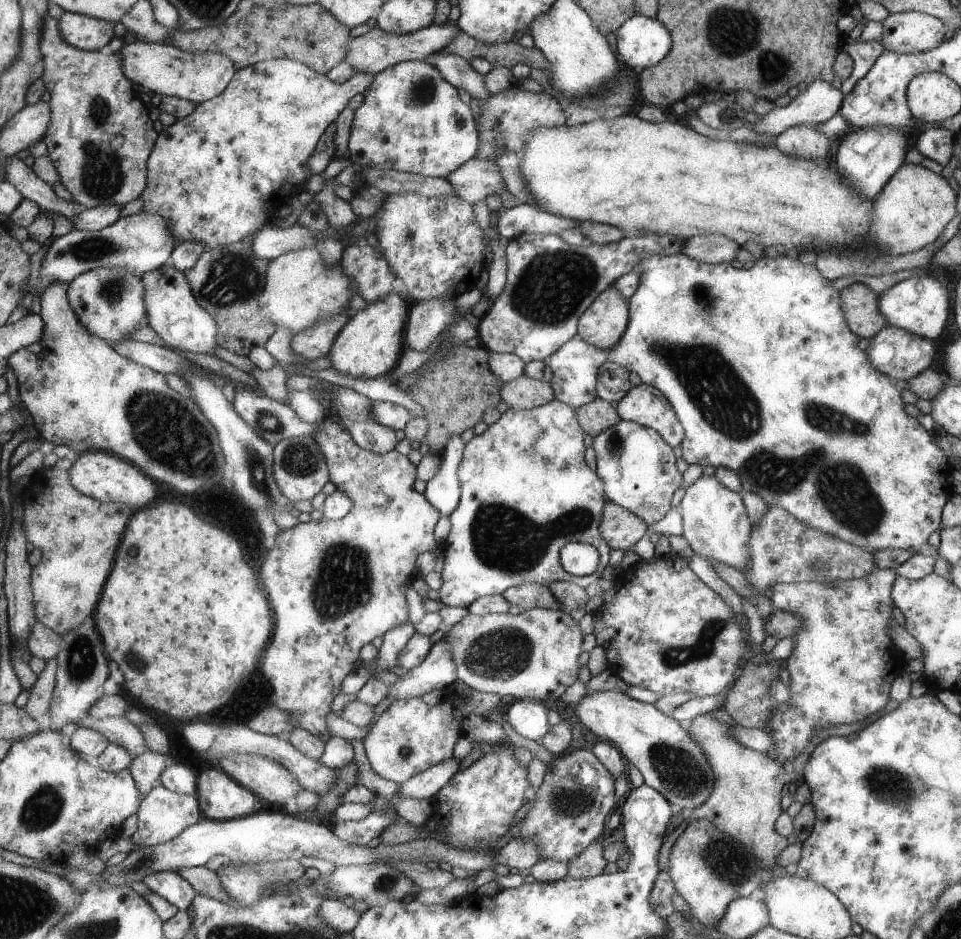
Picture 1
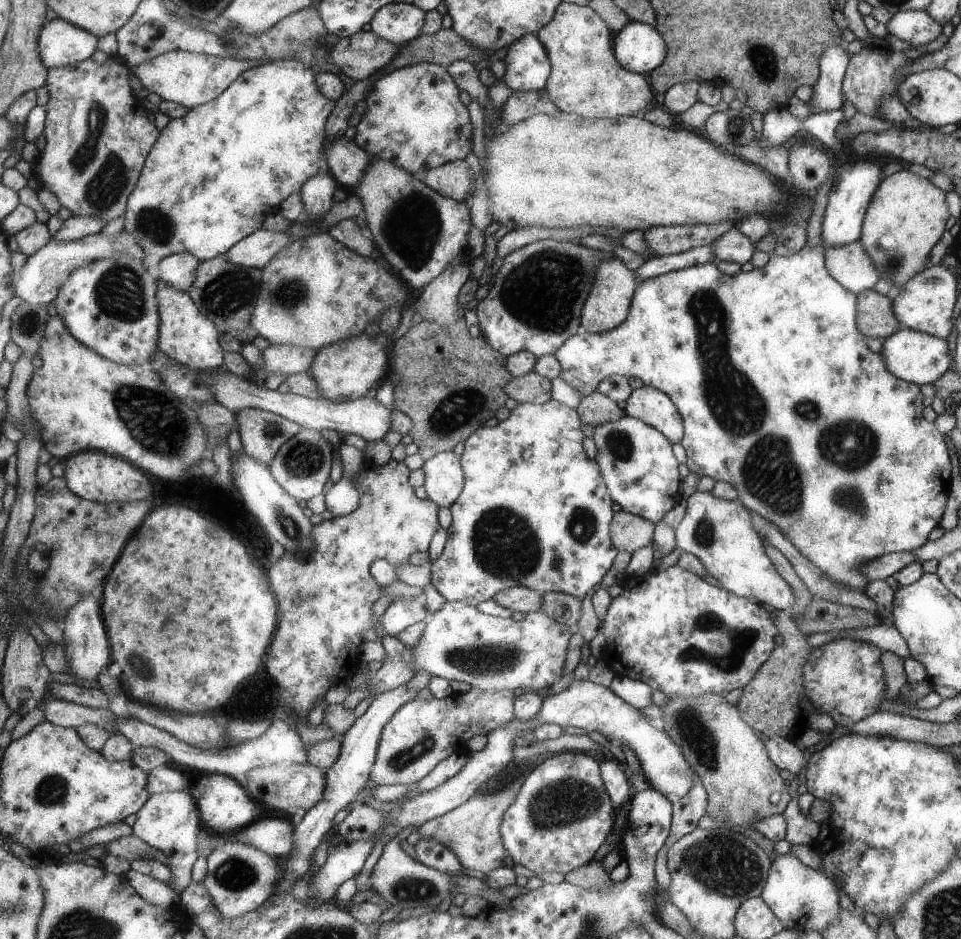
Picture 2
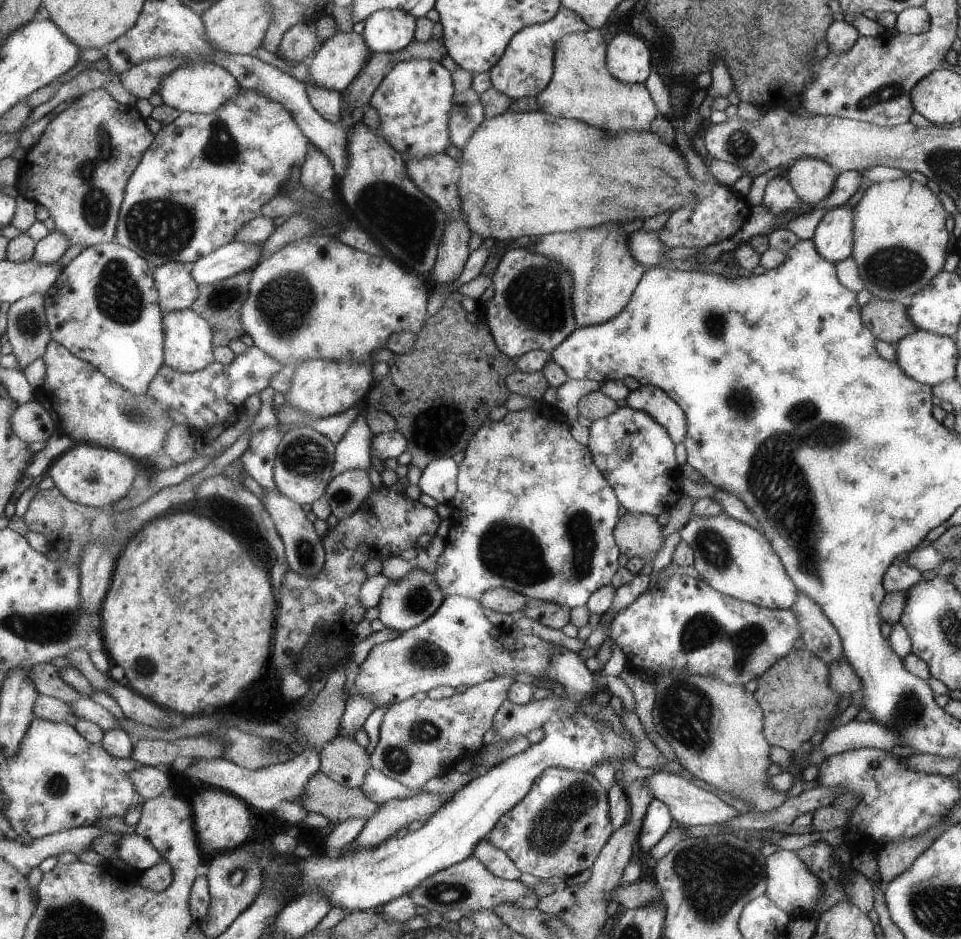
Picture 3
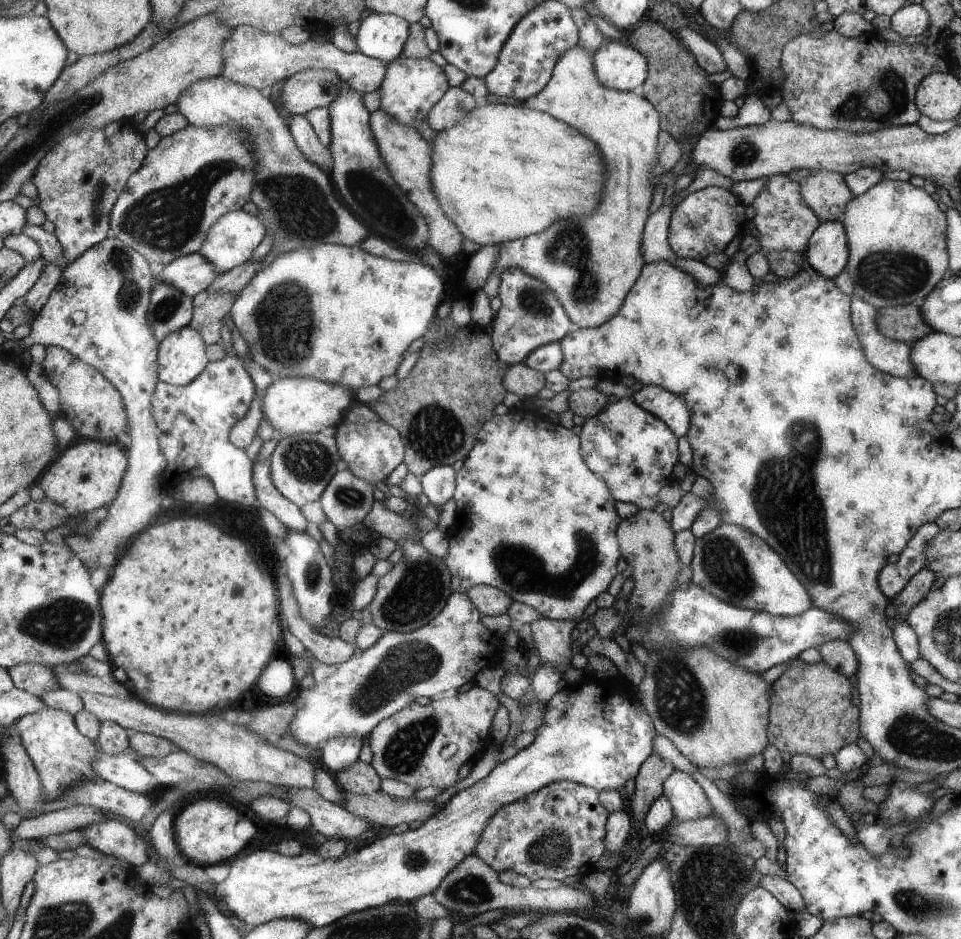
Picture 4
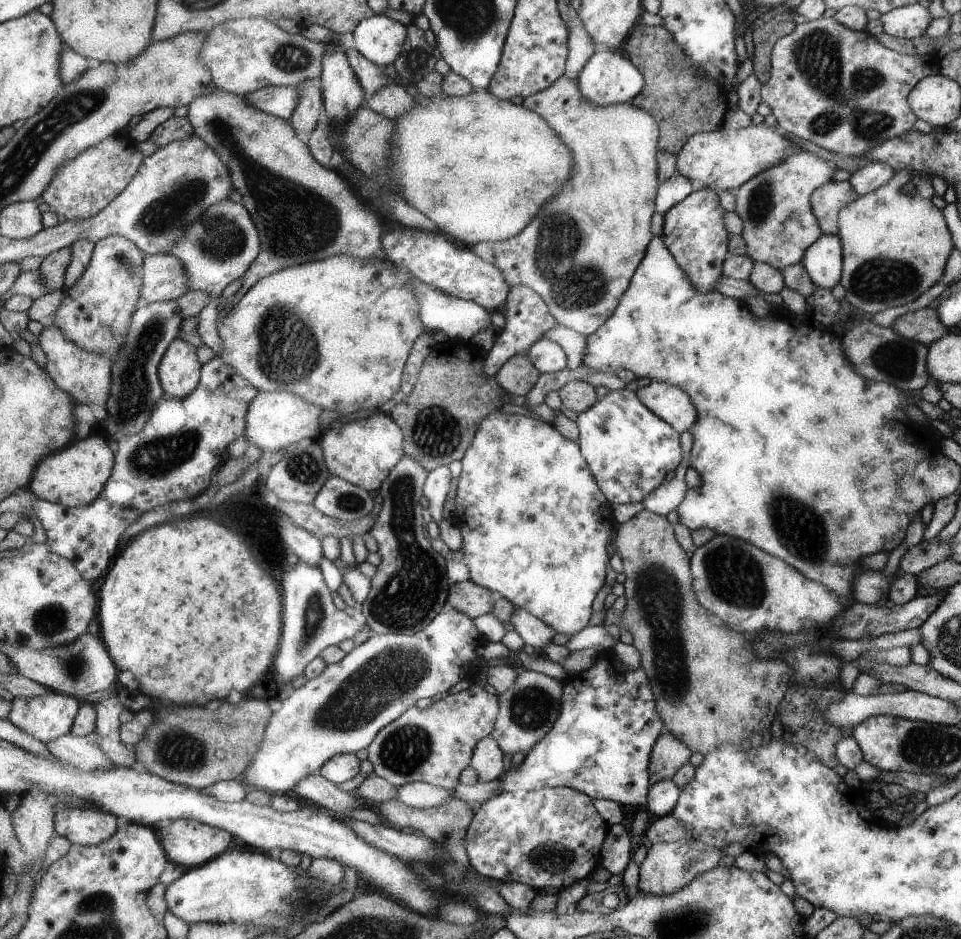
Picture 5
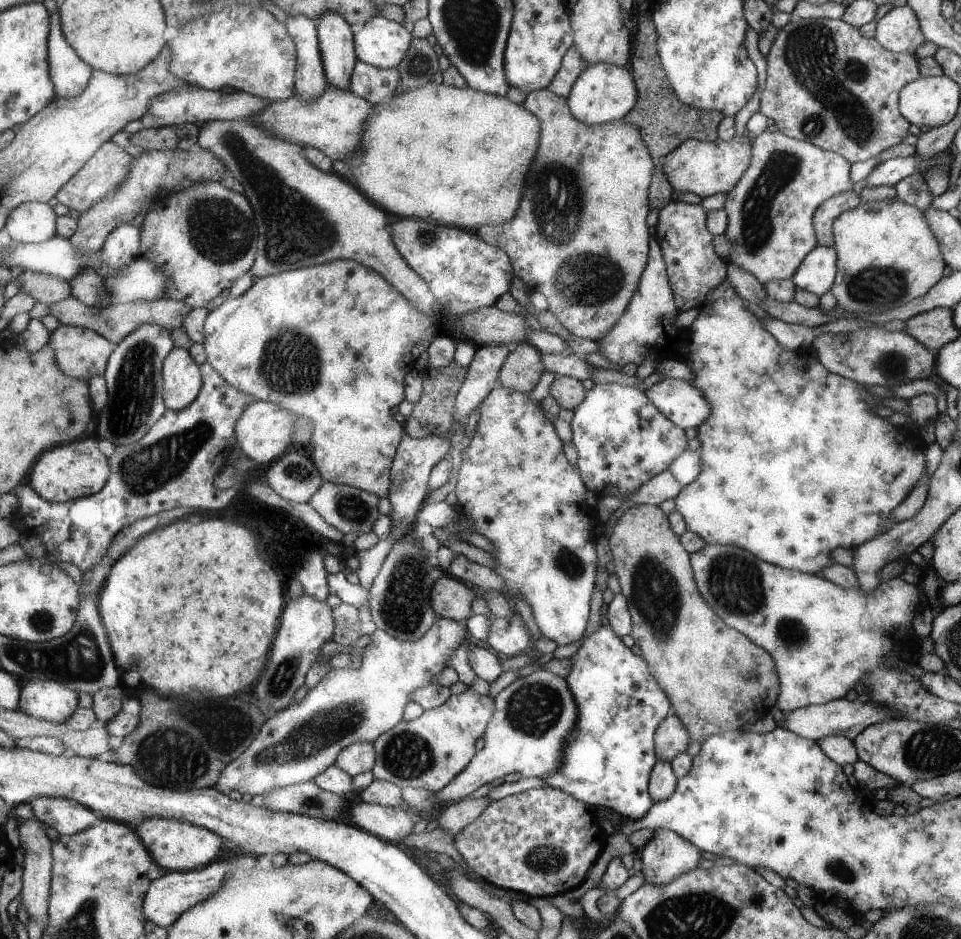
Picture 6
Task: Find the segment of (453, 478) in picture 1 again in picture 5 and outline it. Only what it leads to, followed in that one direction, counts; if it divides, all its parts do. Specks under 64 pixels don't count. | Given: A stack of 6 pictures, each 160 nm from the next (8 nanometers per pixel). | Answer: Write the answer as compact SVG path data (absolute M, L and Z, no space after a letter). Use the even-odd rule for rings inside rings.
M443 465L432 470L424 484L424 496L428 499L427 509L431 520L436 524L443 519L443 506L449 498L451 482L453 482L451 468L448 465Z

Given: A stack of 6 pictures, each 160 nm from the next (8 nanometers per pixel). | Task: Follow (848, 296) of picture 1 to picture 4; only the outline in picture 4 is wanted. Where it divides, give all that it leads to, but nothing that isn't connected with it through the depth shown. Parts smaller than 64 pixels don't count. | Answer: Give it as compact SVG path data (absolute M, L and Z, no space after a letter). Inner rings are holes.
M916 304L888 306L877 309L876 327L883 336L910 345L932 331L932 328L922 319L921 310Z

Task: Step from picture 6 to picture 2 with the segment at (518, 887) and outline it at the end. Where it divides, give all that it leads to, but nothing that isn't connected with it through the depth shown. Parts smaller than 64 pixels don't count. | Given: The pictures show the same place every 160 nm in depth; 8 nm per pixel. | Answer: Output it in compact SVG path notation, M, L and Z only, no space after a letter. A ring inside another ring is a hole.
M569 751L562 753L557 752L555 756L550 756L546 759L542 758L538 763L535 762L535 766L524 776L524 781L519 787L516 799L507 807L507 812L504 814L501 825L501 832L507 851L506 855L511 858L513 864L520 864L527 868L527 870L534 872L535 875L542 872L558 872L562 875L566 875L570 870L577 869L578 866L581 865L586 865L593 859L593 854L595 854L597 848L601 846L601 842L605 840L605 836L611 832L611 826L613 826L613 814L611 814L612 802L602 781L598 763L597 759L593 759L592 753L573 753Z

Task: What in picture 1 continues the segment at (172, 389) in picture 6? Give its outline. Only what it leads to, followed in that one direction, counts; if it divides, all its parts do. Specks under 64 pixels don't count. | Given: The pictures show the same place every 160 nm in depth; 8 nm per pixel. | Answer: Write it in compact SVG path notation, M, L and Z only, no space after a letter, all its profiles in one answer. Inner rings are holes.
M161 266L145 273L147 284L147 314L150 327L165 342L182 352L196 355L217 356L219 345L218 323L215 318L199 304L187 276L175 268Z

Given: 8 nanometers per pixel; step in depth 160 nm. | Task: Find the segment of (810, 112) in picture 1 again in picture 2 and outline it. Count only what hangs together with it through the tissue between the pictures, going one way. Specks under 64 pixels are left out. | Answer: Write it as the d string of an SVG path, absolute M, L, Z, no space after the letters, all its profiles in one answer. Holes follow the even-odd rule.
M830 46L819 61L820 74L812 87L812 95L805 103L815 114L842 107L842 78L845 76L848 56L844 46Z

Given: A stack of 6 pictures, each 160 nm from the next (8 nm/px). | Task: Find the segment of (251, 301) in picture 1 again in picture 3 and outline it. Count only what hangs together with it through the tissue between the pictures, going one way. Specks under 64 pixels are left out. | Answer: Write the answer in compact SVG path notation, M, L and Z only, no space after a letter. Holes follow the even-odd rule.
M248 270L237 273L221 282L216 282L214 285L200 286L199 296L193 303L192 309L211 323L215 347L229 347L237 339L247 340L246 326L242 321L242 308L249 300L252 278L253 270Z

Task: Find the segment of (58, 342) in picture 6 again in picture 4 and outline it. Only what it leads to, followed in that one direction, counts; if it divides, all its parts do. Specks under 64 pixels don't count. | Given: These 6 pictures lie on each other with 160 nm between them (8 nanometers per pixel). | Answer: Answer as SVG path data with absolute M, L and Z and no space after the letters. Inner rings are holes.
M49 345L45 348L46 356L41 366L43 373L50 384L56 388L59 404L62 406L64 416L77 427L79 434L95 440L108 443L117 443L125 446L130 434L129 414L125 412L126 404L119 389L98 368L91 366L84 360L77 358L72 352L61 347Z

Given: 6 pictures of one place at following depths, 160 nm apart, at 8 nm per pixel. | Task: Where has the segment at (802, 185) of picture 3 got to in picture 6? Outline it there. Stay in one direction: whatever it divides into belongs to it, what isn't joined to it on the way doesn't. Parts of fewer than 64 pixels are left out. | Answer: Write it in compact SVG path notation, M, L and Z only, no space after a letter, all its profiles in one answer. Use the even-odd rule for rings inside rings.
M853 189L838 192L820 202L812 214L812 227L815 230L817 244L834 244L833 222L842 212L855 208L859 204L859 195Z

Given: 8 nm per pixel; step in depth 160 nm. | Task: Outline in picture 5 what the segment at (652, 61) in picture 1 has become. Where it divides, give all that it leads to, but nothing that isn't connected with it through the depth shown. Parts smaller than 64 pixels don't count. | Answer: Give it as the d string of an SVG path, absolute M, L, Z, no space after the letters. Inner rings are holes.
M596 49L579 71L576 85L584 99L605 106L630 101L642 89L644 76L623 52Z

